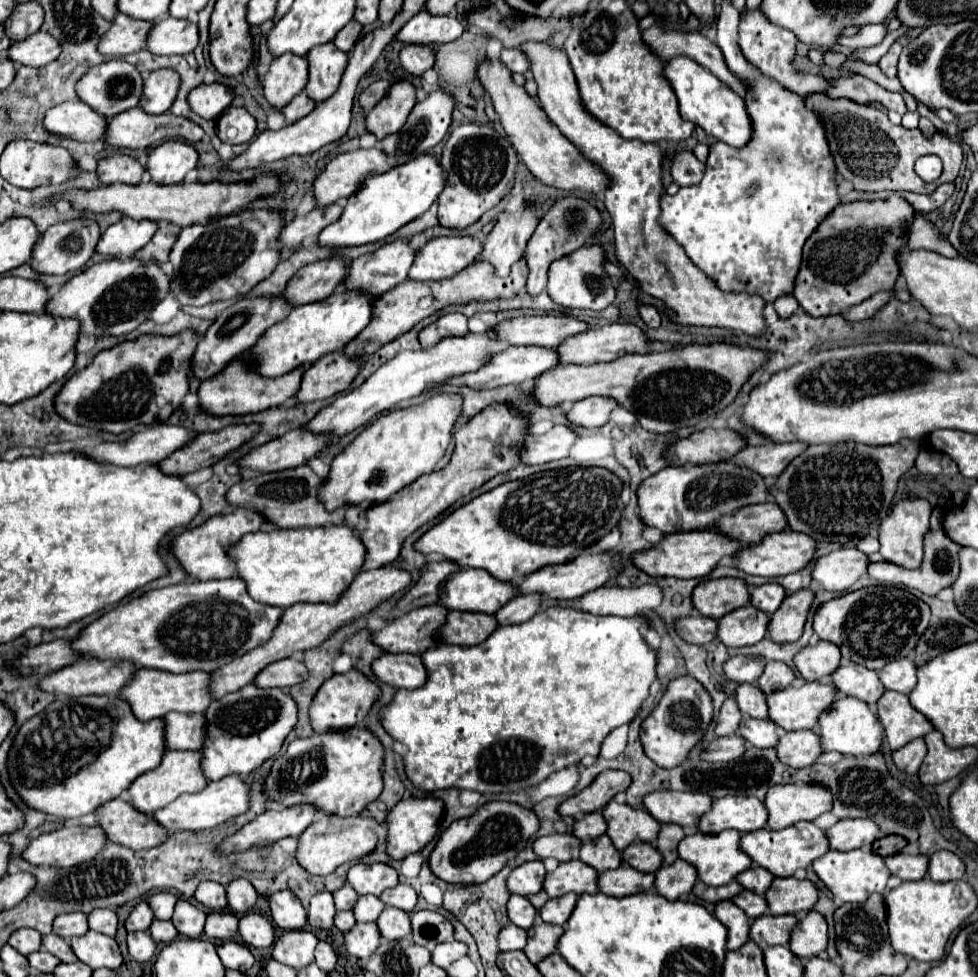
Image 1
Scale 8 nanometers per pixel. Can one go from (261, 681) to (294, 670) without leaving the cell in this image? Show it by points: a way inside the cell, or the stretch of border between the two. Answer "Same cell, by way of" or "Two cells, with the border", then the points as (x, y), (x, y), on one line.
Same cell, by way of (278, 678)

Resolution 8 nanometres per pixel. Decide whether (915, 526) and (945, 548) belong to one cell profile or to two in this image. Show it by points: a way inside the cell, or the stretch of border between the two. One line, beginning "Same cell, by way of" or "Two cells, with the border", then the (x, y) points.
Two cells, with the border (884, 560), (907, 569), (918, 569), (923, 560), (922, 540), (930, 528)

